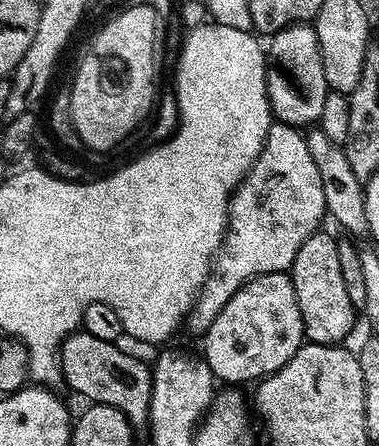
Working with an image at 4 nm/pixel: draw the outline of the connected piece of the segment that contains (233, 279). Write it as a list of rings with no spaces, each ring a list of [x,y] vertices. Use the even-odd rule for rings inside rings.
[[[272,123],[254,166],[232,193],[224,240],[200,295],[188,312],[186,328],[196,338],[202,338],[214,318],[222,314],[222,306],[246,282],[267,272],[288,272],[294,258],[298,258],[298,250],[302,250],[302,242],[323,225],[320,224],[323,220],[326,220],[326,197],[322,195],[318,166],[310,158],[307,135],[290,124]]]

